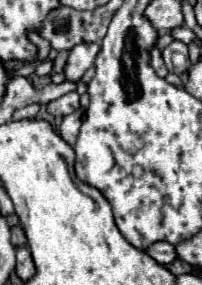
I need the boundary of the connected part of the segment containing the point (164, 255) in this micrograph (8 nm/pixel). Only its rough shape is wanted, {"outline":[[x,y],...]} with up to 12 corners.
{"outline":[[152,243],[146,251],[162,265],[176,259],[170,243]]}

